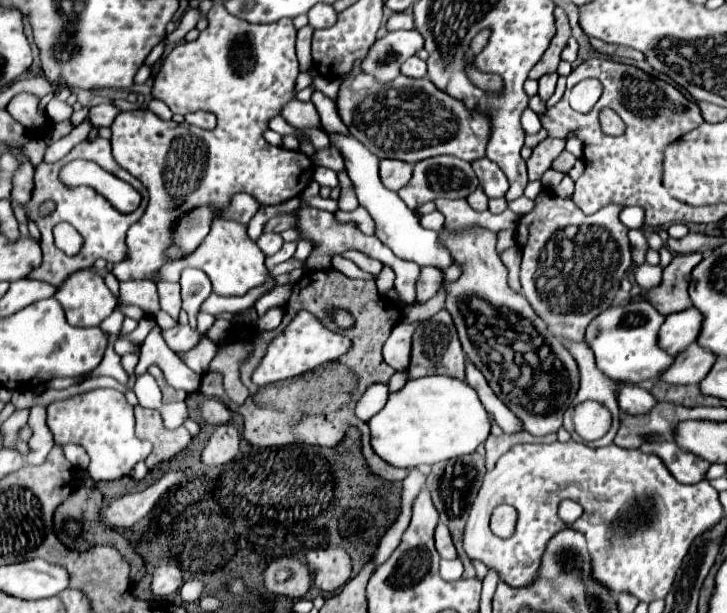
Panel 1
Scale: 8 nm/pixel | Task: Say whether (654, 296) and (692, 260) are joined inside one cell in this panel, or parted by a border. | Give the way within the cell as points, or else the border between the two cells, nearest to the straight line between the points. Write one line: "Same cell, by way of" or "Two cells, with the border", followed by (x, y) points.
Same cell, by way of (657, 296), (674, 266)

